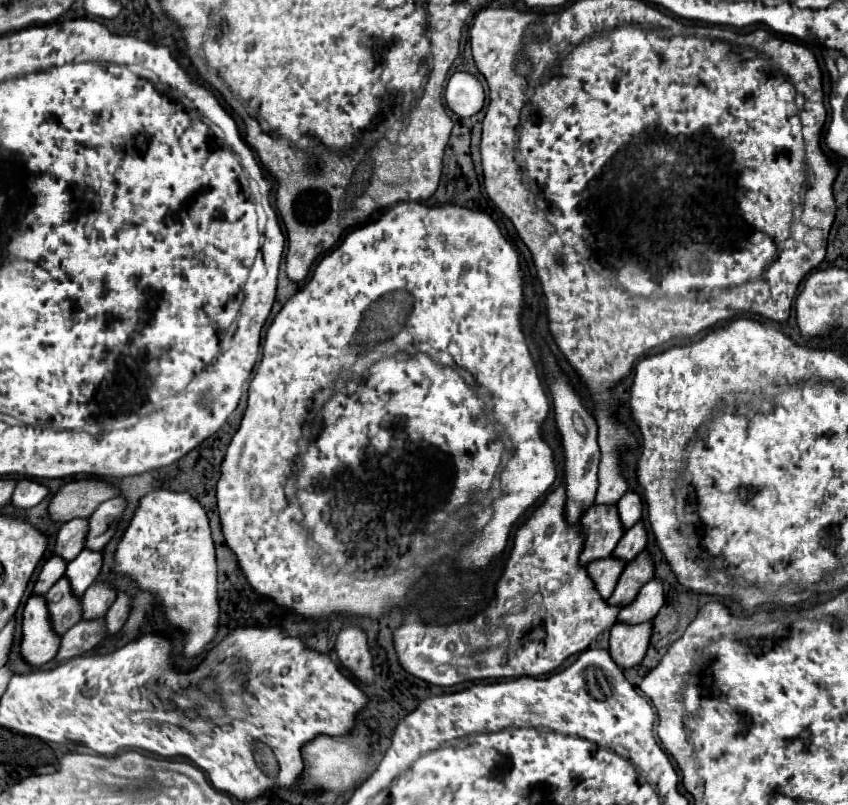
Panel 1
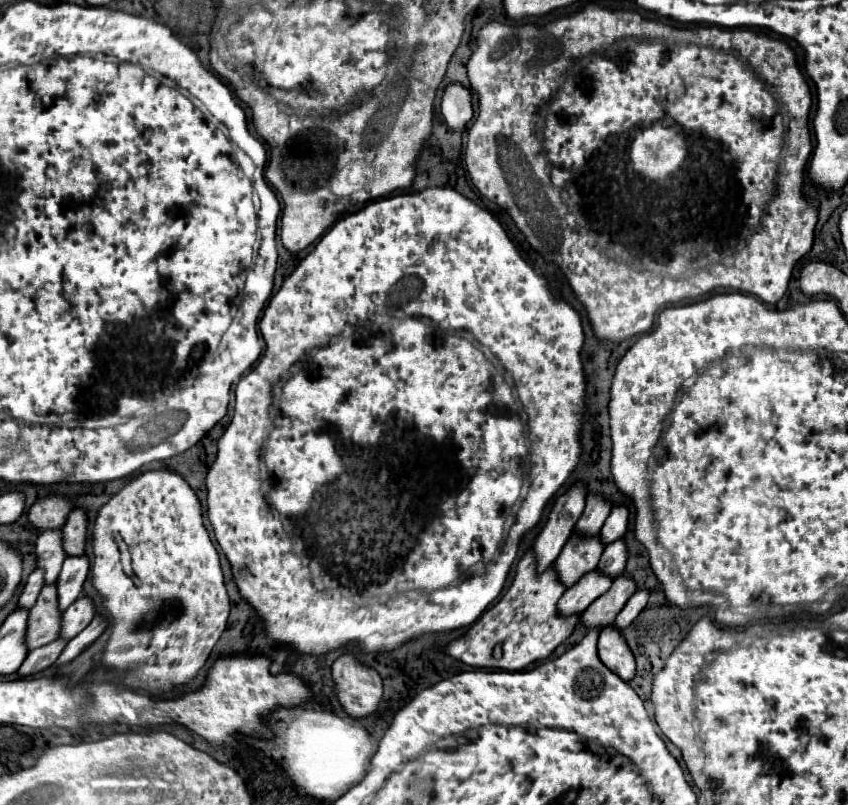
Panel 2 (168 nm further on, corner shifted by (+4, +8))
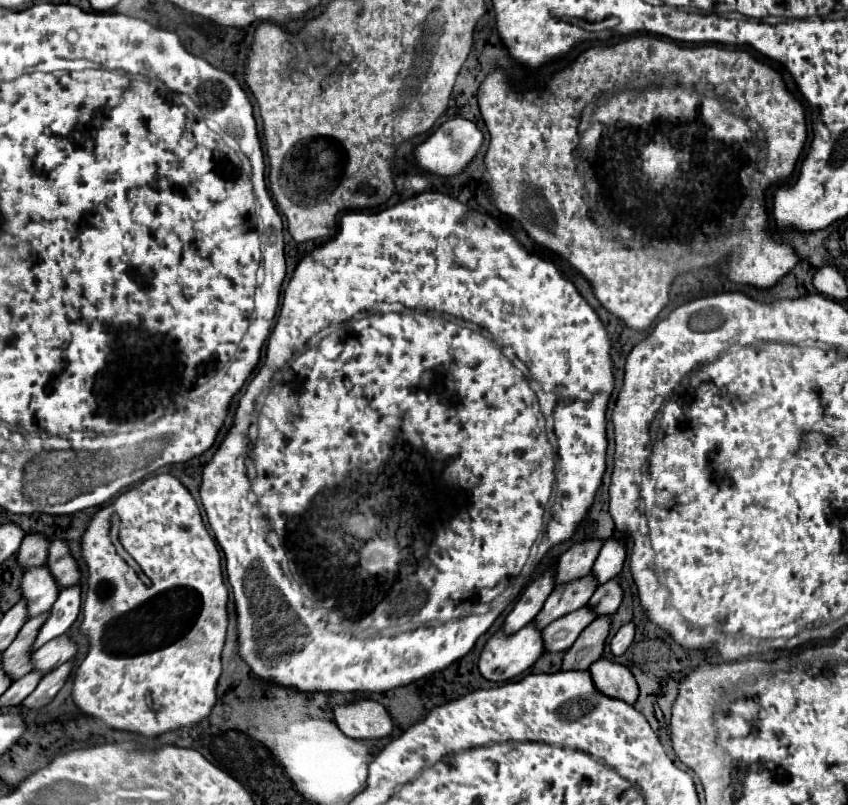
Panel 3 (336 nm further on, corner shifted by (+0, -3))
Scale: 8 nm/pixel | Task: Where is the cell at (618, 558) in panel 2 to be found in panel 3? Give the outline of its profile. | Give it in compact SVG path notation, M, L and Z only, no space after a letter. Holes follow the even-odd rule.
M611 579L597 587L593 597L589 599L589 607L593 607L597 615L609 615L617 611L621 601L623 601L623 589L617 583L617 579Z

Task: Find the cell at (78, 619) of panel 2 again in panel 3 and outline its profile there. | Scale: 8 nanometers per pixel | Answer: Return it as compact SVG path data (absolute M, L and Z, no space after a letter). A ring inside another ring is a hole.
M61 635L51 639L41 649L37 649L33 653L33 663L35 663L35 669L45 675L55 667L59 667L61 663L73 659L75 653L77 653L77 643L69 635Z

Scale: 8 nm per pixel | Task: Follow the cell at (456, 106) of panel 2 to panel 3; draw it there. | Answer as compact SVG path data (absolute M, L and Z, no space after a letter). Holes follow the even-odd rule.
M455 117L449 119L447 123L443 123L423 145L419 145L415 149L415 159L417 163L437 175L455 175L459 173L479 151L479 147L483 145L483 133L477 129L477 125L473 121Z

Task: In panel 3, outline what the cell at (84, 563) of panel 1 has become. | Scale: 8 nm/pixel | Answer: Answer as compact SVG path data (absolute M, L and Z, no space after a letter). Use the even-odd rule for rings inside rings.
M71 585L71 589L63 589L51 609L51 617L47 619L47 623L41 627L37 641L35 641L35 649L39 649L41 645L45 645L47 641L63 635L77 619L79 615L79 607L81 607L81 591L77 585Z

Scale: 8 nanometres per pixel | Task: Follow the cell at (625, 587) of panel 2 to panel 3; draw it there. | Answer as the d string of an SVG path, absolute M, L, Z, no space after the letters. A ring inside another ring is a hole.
M597 617L591 625L587 625L573 647L567 651L563 659L563 669L589 669L589 665L603 655L609 629L611 617Z

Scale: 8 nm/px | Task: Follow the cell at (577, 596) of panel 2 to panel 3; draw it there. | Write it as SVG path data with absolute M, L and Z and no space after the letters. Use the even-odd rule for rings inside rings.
M581 607L569 615L563 615L559 619L555 619L551 625L547 625L543 629L543 641L545 641L545 649L547 651L565 651L569 649L575 639L579 637L579 633L593 621L595 617L591 617L591 609Z

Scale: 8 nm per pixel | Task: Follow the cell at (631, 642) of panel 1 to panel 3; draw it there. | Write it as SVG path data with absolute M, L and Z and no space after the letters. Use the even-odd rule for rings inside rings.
M599 659L589 667L589 673L595 681L595 687L615 699L621 699L625 703L635 703L639 695L637 681L633 673L619 663L613 663L609 659Z

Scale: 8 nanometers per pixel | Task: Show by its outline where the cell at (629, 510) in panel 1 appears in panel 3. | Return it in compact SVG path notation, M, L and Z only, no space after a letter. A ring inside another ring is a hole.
M617 537L605 539L603 549L593 565L593 573L599 581L599 585L617 577L621 573L623 561L625 561L625 541L617 539Z

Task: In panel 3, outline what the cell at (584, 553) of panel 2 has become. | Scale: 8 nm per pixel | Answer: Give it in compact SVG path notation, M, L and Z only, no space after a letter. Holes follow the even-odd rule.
M589 573L583 581L571 581L571 585L559 585L559 589L553 589L549 599L545 601L543 609L535 617L535 623L539 625L539 629L543 629L557 617L563 617L575 609L585 607L595 589L597 581L593 573Z

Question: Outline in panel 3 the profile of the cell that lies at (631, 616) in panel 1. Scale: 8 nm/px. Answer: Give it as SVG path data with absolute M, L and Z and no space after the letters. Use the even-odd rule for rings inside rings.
M629 621L611 639L611 651L613 651L613 655L623 655L627 651L627 647L633 643L633 635L635 635L635 623Z

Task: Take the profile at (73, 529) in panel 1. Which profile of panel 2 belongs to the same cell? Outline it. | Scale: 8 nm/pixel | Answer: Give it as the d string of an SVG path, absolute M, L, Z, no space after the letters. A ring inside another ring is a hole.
M59 530L51 534L39 534L35 542L35 556L37 568L45 570L45 584L55 584L65 560L63 546L59 546Z

